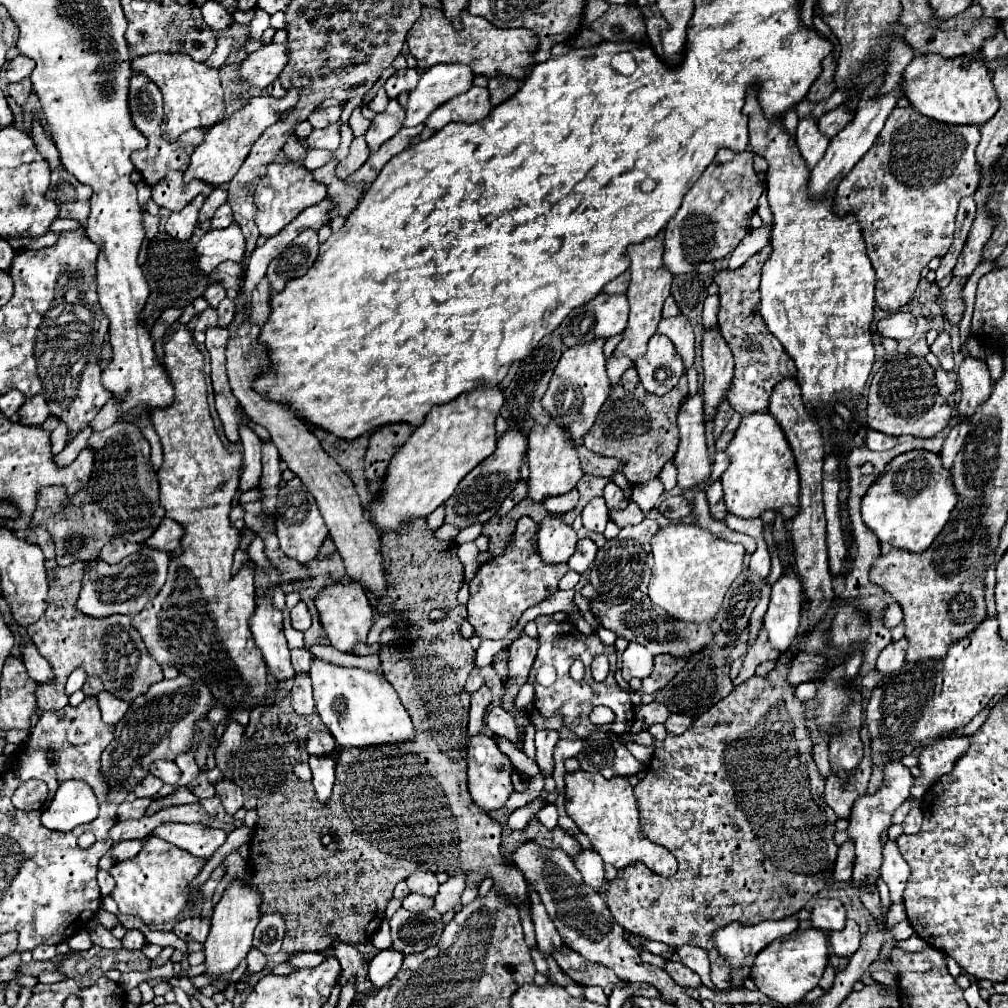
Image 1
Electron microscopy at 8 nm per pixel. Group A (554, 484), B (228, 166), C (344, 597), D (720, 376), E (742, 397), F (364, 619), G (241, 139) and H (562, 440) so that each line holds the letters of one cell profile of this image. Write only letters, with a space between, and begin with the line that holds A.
A H
B G
C F
D
E

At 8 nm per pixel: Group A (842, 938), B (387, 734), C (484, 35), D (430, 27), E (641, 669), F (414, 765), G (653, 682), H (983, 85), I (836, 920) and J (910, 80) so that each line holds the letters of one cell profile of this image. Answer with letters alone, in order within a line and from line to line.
A
B
C D
E
F
G
H J
I

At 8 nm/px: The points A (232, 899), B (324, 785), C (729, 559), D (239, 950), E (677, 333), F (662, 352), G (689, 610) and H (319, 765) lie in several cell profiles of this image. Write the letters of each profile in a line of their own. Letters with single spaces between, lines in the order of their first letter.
A D
B H
C G
E
F

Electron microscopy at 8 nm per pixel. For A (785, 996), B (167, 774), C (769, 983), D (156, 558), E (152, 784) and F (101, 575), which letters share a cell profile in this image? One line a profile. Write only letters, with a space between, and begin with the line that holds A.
A C
B
D F
E

